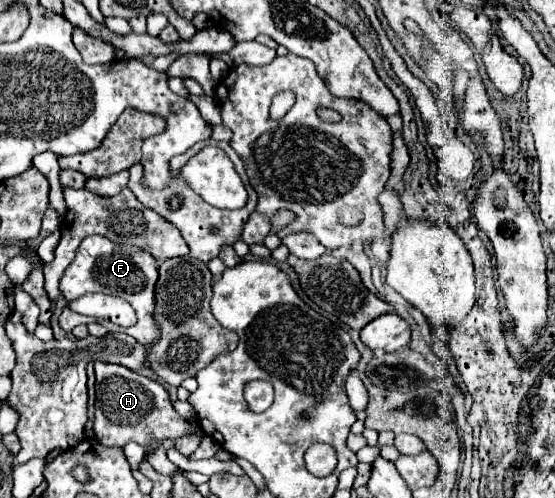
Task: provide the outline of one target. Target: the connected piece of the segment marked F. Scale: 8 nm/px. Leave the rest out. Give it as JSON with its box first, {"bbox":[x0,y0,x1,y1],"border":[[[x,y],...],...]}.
{"bbox":[61,235,161,355],"border":[[[89,235],[81,241],[75,261],[67,267],[67,271],[61,279],[61,293],[67,301],[73,301],[75,297],[81,297],[85,293],[111,293],[111,295],[125,299],[137,313],[137,325],[133,325],[133,329],[123,329],[119,325],[111,325],[111,322],[105,322],[103,325],[109,331],[129,333],[131,337],[137,339],[137,343],[141,343],[145,347],[145,353],[149,355],[151,345],[155,341],[159,341],[159,337],[161,337],[159,325],[153,321],[155,283],[159,277],[157,267],[159,267],[157,259],[143,249],[135,249],[133,245],[115,243],[101,235]]]}

